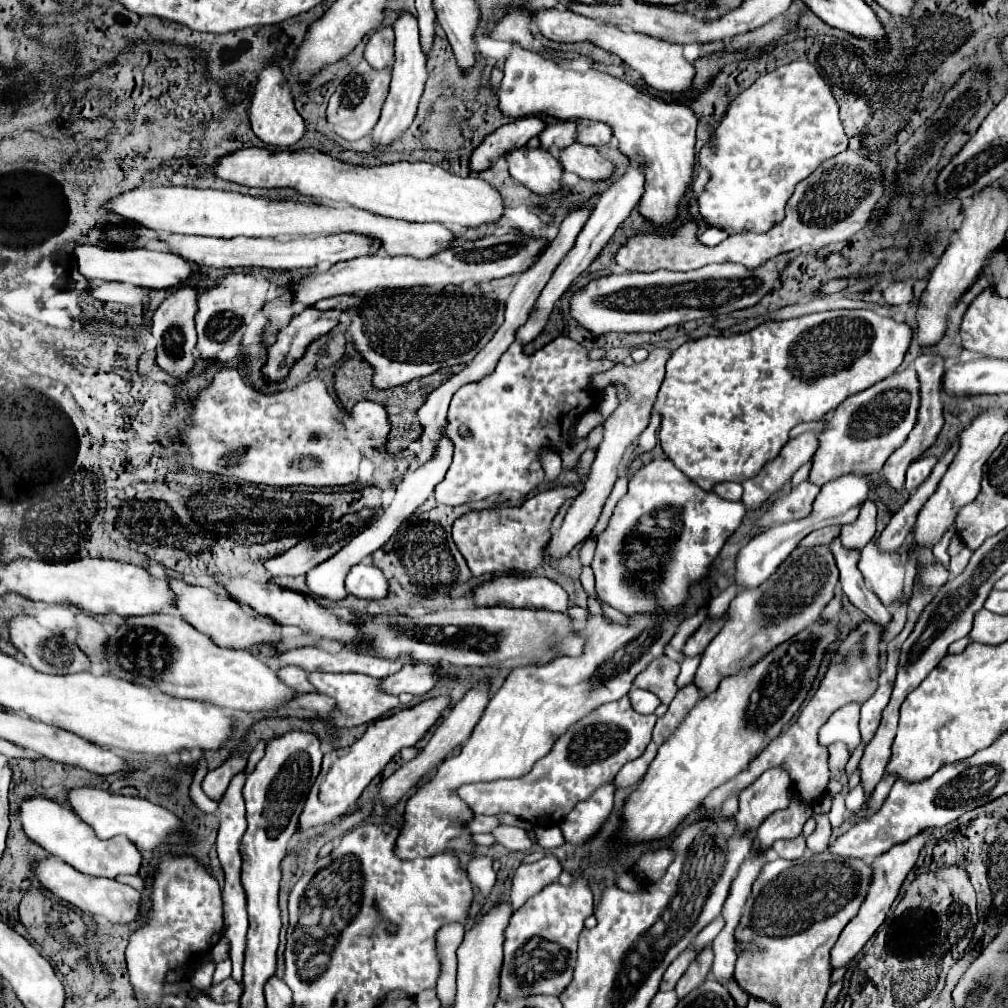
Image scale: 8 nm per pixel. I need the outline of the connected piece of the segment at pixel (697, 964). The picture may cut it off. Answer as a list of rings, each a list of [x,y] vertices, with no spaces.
[[[705,947],[699,953],[699,957],[689,965],[689,969],[683,973],[683,977],[677,981],[673,991],[677,993],[679,999],[683,999],[687,993],[697,989],[705,981],[705,977],[711,971],[711,961],[713,961],[713,951],[711,951],[711,947]]]

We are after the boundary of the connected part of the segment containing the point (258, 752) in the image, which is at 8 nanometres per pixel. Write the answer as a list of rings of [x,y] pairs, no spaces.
[[[259,741],[259,743],[257,743],[257,747],[253,749],[253,753],[249,755],[249,761],[247,761],[247,767],[245,767],[245,771],[247,771],[247,773],[251,773],[251,771],[255,769],[257,761],[263,757],[263,753],[265,753],[263,749],[265,749],[265,741]]]

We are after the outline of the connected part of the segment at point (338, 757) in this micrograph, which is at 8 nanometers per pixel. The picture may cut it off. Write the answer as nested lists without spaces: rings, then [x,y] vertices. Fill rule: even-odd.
[[[431,697],[421,703],[417,703],[411,709],[401,709],[399,713],[379,719],[367,727],[361,739],[357,739],[351,747],[345,749],[333,749],[323,757],[323,769],[317,777],[317,783],[313,783],[305,809],[299,817],[299,829],[311,829],[317,825],[331,823],[333,819],[347,813],[347,809],[359,799],[361,791],[371,783],[375,775],[383,771],[383,767],[399,753],[403,747],[413,747],[443,715],[445,709],[449,709],[451,699],[449,697]],[[331,765],[331,767],[325,767]],[[341,779],[341,781],[337,781]]]

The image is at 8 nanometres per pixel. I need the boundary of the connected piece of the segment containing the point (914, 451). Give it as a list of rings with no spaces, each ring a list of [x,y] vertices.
[[[919,355],[913,363],[917,375],[919,375],[919,381],[921,381],[921,407],[919,407],[919,419],[917,419],[917,425],[915,429],[909,433],[907,441],[891,453],[891,457],[885,461],[883,465],[883,477],[885,481],[899,493],[903,491],[903,485],[905,485],[905,473],[907,473],[907,467],[919,459],[935,441],[937,441],[937,435],[943,427],[943,403],[941,403],[941,383],[943,383],[943,373],[945,373],[945,361],[941,355]]]

